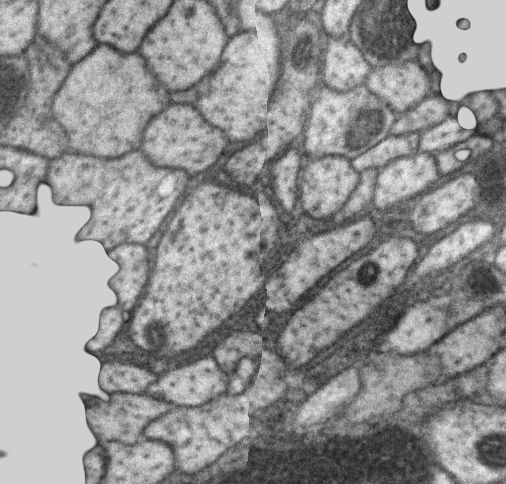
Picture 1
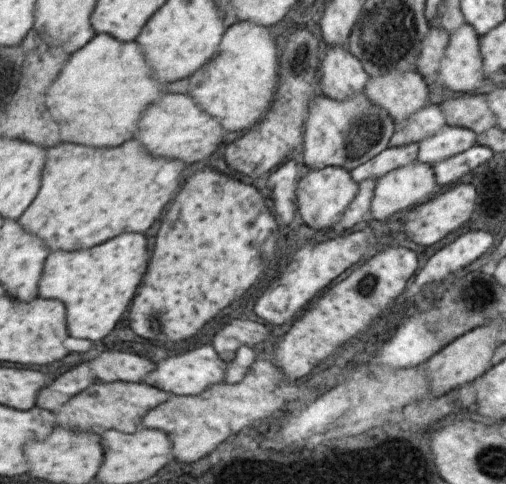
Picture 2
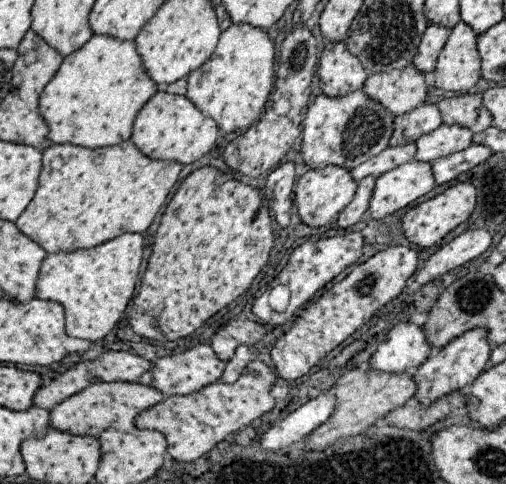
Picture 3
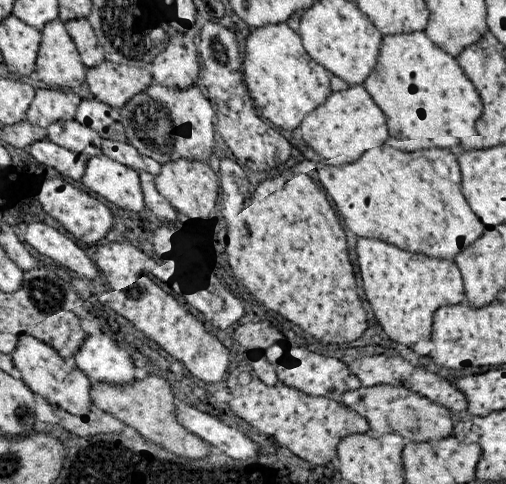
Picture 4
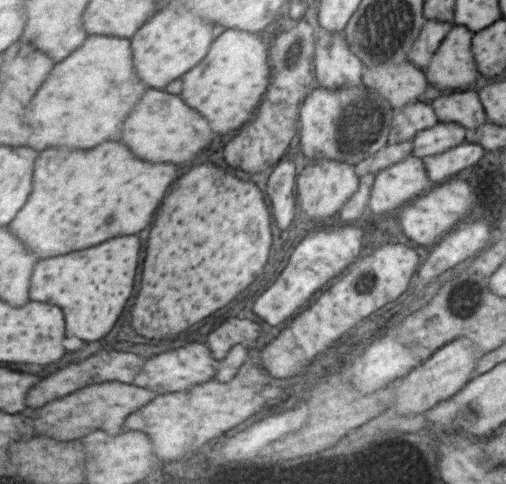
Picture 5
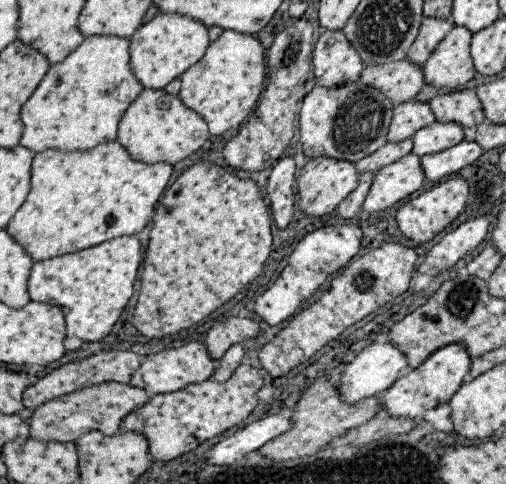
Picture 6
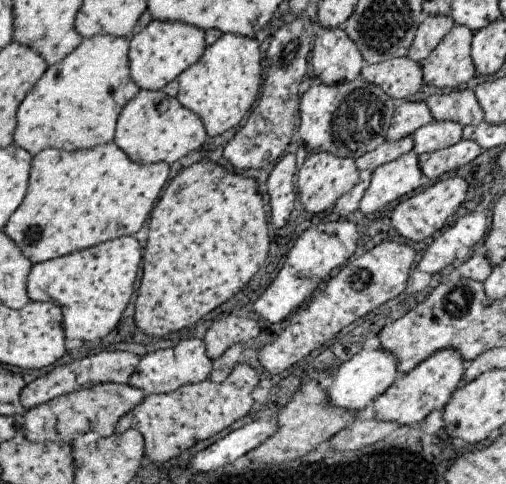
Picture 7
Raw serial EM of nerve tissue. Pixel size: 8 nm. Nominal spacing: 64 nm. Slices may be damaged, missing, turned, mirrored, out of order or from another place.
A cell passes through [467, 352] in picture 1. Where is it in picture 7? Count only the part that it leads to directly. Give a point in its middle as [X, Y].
[413, 396]

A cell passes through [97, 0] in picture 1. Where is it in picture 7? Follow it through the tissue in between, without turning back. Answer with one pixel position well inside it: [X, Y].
[44, 6]

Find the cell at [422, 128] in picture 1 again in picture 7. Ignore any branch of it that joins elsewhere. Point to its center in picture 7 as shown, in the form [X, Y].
[408, 117]

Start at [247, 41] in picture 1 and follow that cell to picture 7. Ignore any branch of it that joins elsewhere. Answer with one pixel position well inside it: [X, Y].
[220, 88]

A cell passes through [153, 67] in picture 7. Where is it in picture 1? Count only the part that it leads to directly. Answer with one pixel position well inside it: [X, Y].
[185, 46]

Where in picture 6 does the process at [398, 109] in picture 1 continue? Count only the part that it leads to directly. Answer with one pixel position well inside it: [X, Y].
[400, 81]

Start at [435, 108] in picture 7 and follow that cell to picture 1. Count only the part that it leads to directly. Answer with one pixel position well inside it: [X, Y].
[476, 102]

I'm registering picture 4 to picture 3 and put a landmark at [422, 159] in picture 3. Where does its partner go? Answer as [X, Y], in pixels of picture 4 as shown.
[92, 156]

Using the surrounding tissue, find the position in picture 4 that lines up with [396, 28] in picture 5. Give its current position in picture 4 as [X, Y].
[118, 25]

